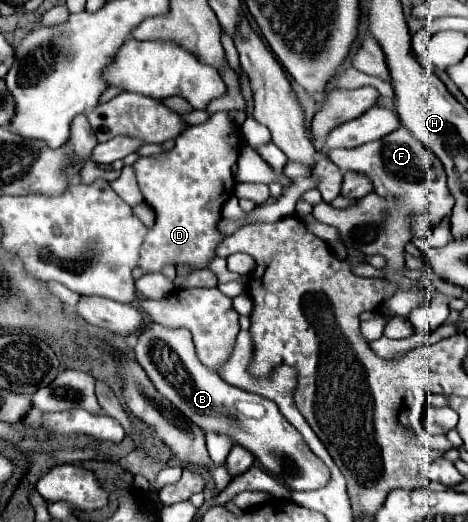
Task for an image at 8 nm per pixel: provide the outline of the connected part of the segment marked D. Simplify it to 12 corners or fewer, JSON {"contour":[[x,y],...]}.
{"contour":[[216,112],[134,164],[138,268],[206,268],[242,132]]}

